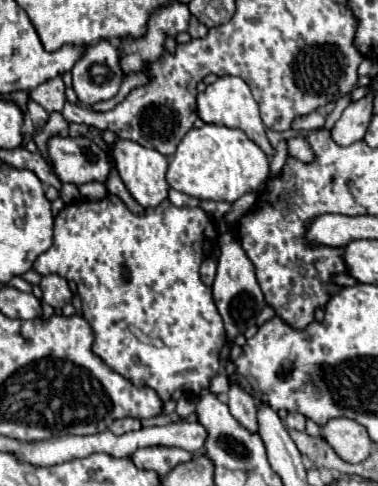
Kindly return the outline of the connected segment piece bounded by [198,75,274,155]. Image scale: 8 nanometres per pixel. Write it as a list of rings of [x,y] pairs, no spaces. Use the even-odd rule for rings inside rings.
[[[218,77],[216,83],[208,85],[206,91],[202,91],[198,95],[198,115],[204,123],[214,123],[214,125],[224,125],[224,127],[234,127],[234,129],[242,129],[248,139],[252,139],[264,153],[274,153],[272,145],[268,143],[266,139],[266,127],[260,119],[260,113],[258,113],[258,103],[254,101],[252,93],[250,93],[250,87],[246,85],[244,79],[240,77]]]

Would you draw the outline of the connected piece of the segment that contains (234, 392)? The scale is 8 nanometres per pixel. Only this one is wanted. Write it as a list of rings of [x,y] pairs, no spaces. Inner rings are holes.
[[[234,385],[228,391],[228,407],[232,417],[244,427],[250,429],[250,433],[258,433],[258,421],[256,421],[256,413],[258,413],[258,403],[254,401],[252,395],[248,395],[246,391],[242,391],[238,385]]]

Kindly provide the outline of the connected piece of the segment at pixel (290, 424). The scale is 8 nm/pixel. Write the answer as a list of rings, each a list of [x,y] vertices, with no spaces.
[[[288,413],[286,419],[284,419],[284,425],[288,429],[296,429],[296,431],[304,431],[304,425],[306,425],[306,417],[300,415],[300,413]]]

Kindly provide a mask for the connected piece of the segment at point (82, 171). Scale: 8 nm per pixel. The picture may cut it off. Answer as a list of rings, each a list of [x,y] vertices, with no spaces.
[[[50,137],[48,159],[52,161],[52,173],[62,183],[104,183],[110,173],[106,153],[88,137]]]

